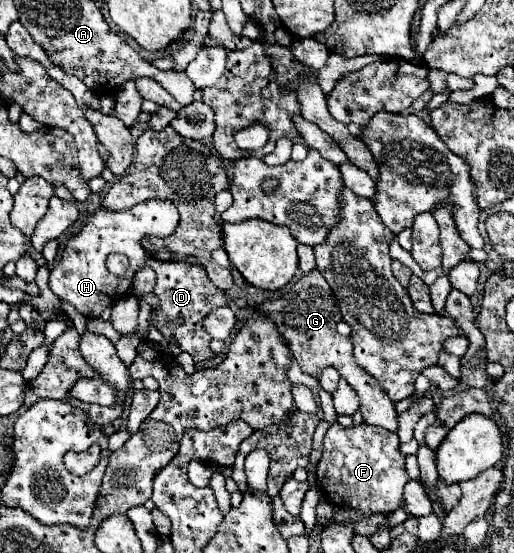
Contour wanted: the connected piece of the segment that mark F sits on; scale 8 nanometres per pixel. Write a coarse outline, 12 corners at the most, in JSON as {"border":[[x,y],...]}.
{"border":[[370,424],[324,436],[318,488],[364,516],[404,506],[406,456]]}

